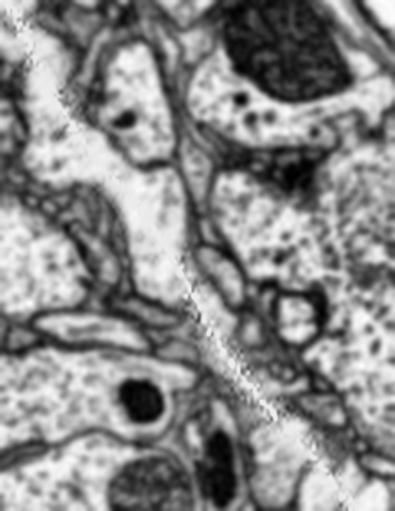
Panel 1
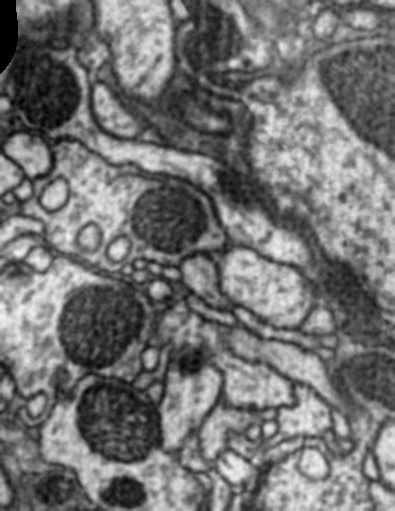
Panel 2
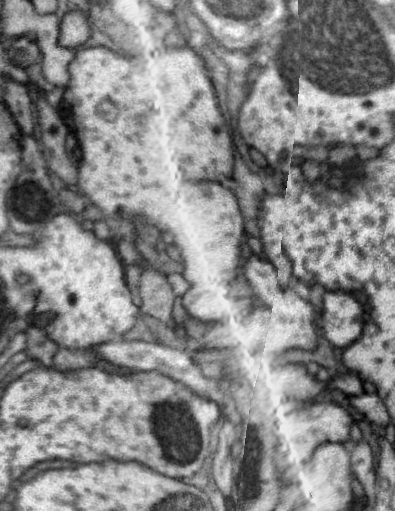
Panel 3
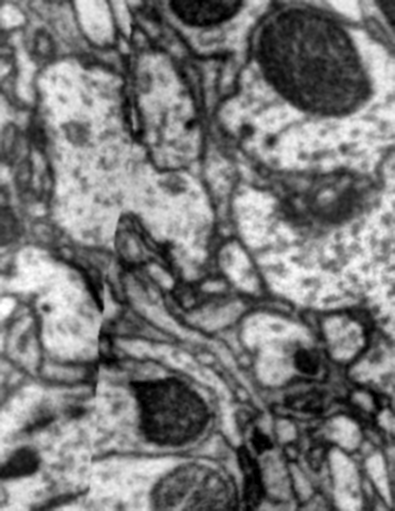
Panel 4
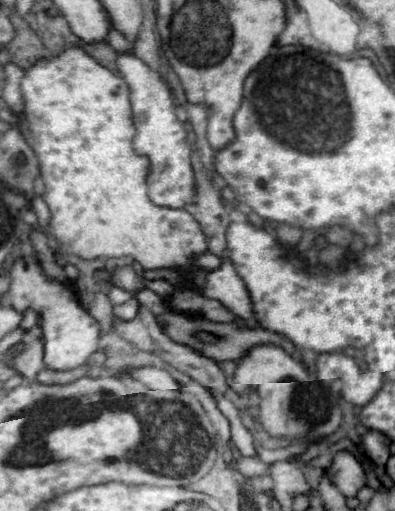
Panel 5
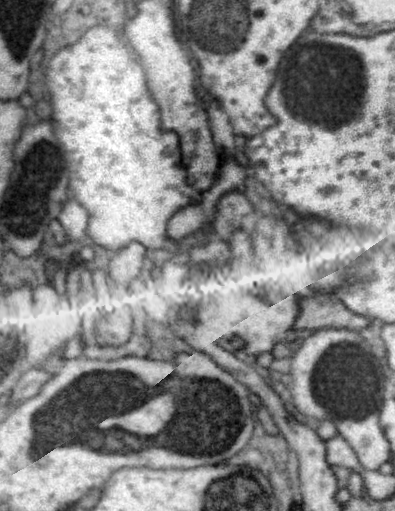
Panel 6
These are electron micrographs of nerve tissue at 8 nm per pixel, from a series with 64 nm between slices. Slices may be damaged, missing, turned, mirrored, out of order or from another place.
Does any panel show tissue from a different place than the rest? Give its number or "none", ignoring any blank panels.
2

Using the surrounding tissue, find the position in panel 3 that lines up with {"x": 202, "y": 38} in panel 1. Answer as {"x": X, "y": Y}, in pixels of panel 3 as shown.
{"x": 254, "y": 59}

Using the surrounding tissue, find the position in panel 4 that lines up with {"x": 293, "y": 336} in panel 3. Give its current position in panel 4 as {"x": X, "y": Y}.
{"x": 288, "y": 359}

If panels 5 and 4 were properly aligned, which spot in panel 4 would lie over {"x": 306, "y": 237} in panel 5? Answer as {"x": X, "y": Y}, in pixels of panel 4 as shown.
{"x": 313, "y": 192}

